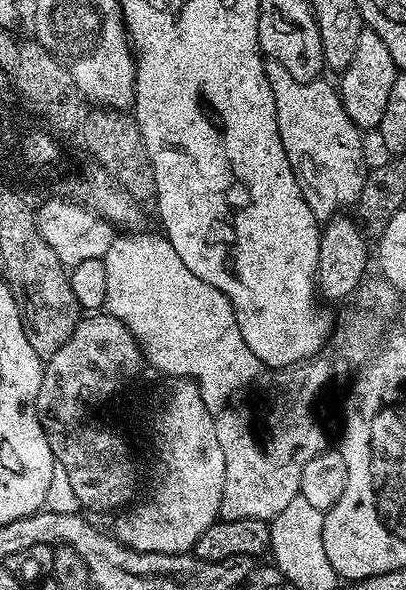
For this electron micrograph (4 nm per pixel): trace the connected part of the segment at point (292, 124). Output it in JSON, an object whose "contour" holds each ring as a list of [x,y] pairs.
{"contour":[[[267,59],[264,67],[277,105],[278,132],[298,188],[316,222],[328,222],[339,209],[354,206],[364,188],[369,162],[365,157],[362,130],[346,113],[340,92],[325,79],[299,82],[289,69],[272,59]]]}

